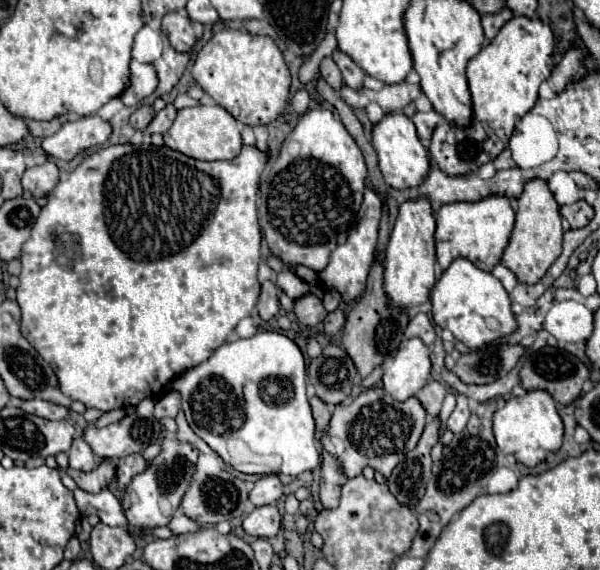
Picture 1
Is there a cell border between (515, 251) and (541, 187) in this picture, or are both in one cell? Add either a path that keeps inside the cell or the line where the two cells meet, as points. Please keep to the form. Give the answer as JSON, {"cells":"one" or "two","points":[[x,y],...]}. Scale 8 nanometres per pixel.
{"cells":"one","points":[[514,247],[524,236]]}

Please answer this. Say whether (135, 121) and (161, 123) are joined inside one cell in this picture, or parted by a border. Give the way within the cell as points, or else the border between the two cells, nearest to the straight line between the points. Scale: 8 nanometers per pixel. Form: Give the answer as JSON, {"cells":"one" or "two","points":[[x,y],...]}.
{"cells":"two","points":[[144,132],[144,130],[151,124],[151,121],[154,119],[156,113]]}

